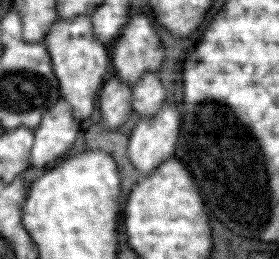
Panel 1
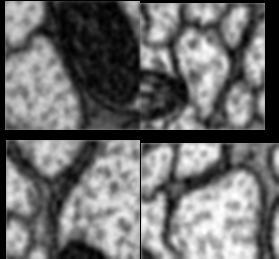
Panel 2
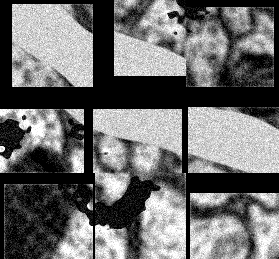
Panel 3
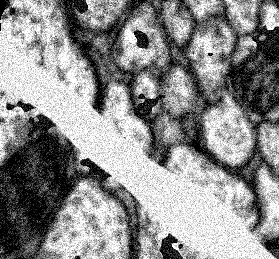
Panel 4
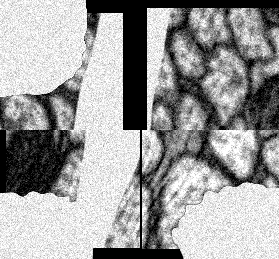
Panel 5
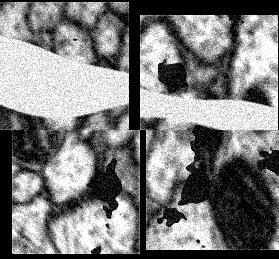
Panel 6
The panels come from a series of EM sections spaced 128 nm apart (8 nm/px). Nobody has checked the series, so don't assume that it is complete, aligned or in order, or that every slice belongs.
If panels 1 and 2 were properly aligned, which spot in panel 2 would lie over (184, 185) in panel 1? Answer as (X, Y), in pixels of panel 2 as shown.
(49, 56)

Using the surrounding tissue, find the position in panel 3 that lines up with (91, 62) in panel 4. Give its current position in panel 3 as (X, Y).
(56, 120)

